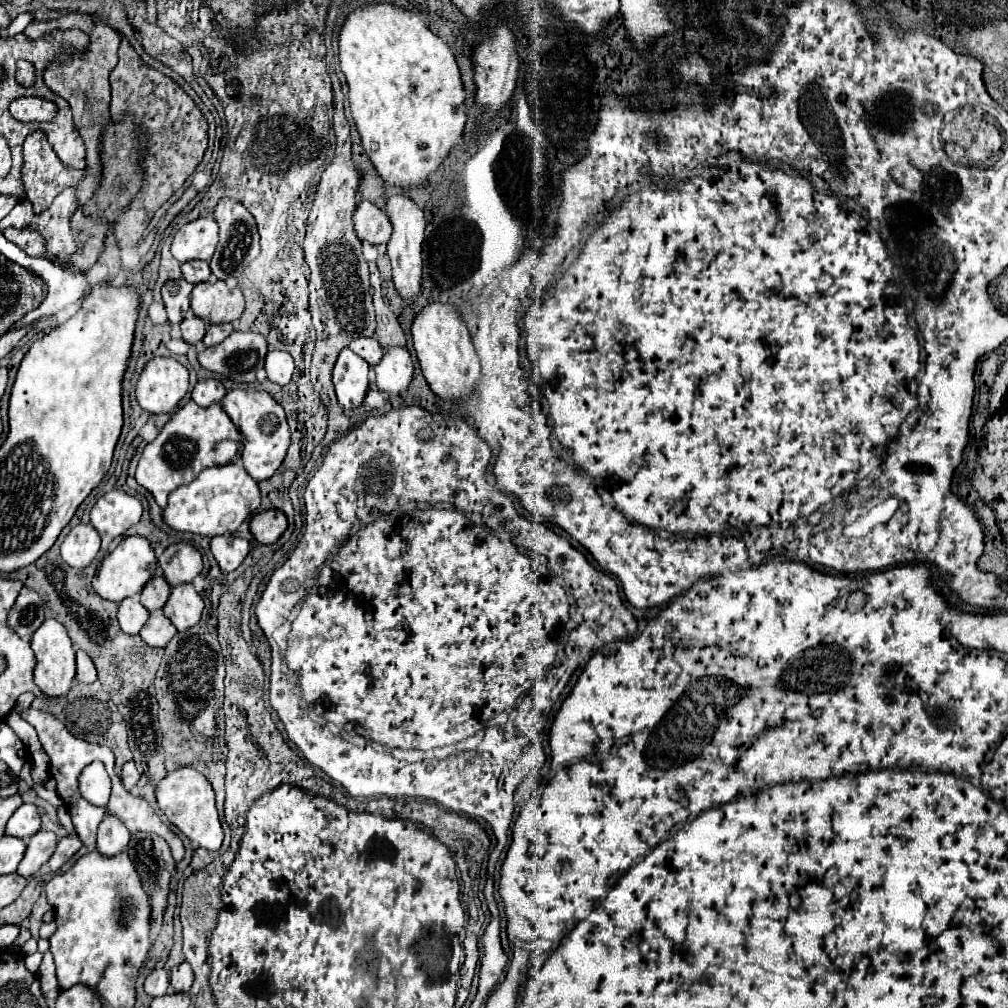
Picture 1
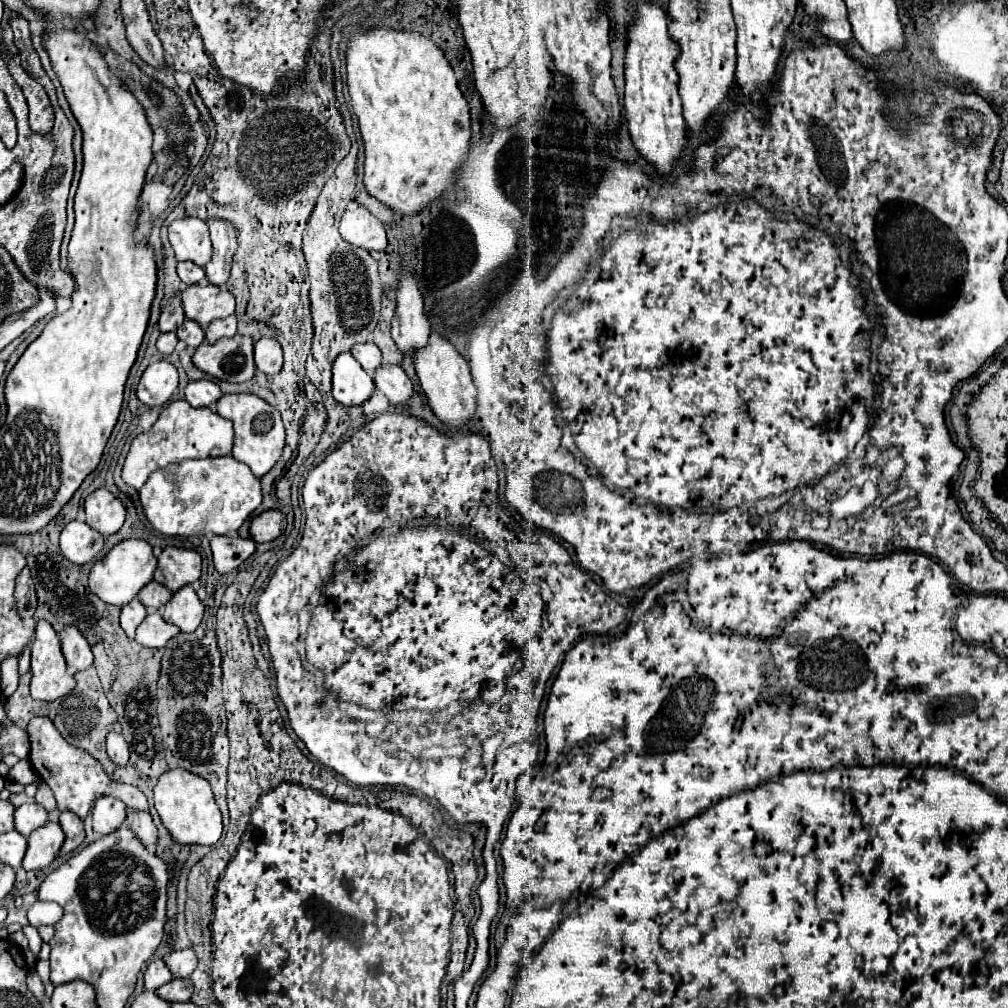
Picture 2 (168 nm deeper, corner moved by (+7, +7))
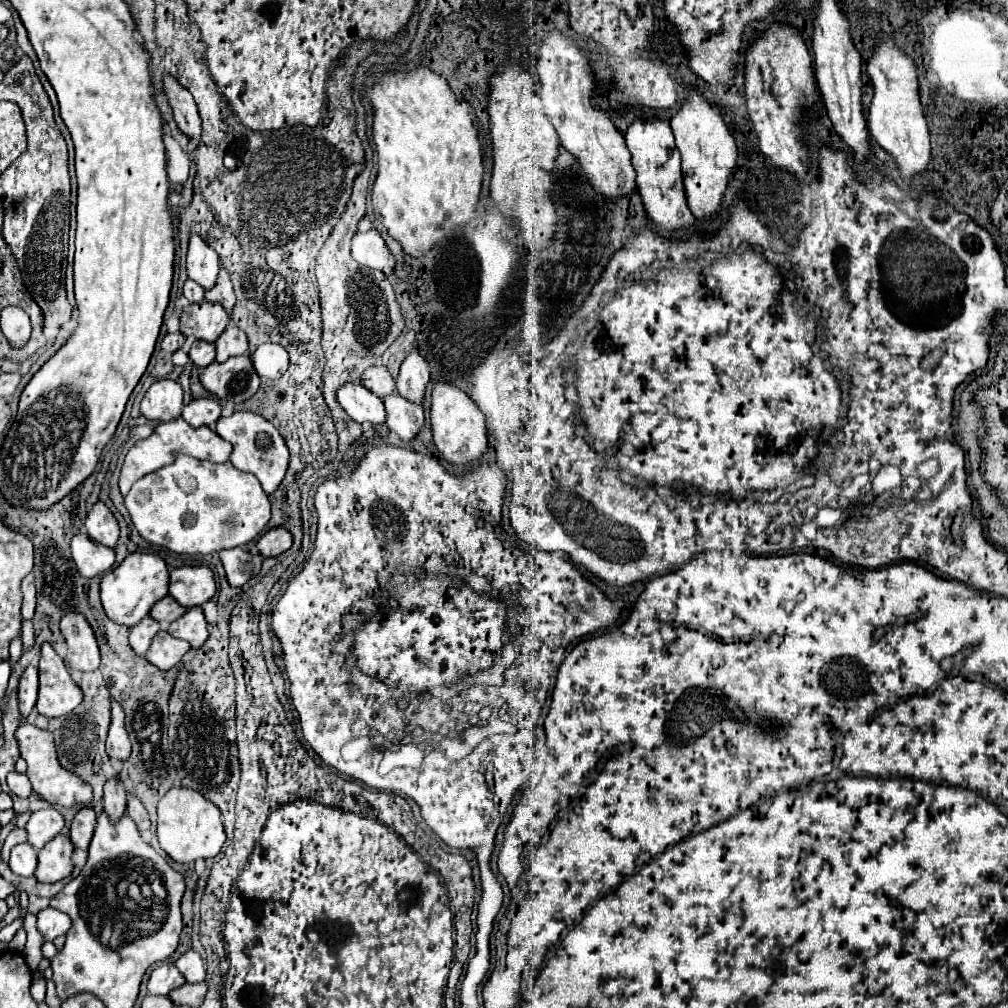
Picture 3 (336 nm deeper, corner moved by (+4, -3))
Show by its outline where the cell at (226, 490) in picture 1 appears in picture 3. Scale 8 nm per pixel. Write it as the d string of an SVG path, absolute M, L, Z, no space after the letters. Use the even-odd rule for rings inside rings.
M174 452L174 462L142 476L124 496L138 534L176 554L212 554L244 546L260 536L270 520L270 500L260 482L232 464L214 464Z

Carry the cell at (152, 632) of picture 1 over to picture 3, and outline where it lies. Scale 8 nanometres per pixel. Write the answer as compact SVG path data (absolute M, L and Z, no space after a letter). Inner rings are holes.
M160 630L158 636L154 638L154 644L150 646L150 652L146 652L144 658L160 670L172 670L180 664L182 656L188 650L190 650L190 644L186 644L184 640L178 640L178 638L170 636L168 632Z

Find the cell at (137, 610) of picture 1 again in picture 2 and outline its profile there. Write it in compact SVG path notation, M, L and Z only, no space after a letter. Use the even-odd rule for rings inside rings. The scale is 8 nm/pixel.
M133 598L129 604L125 604L121 608L121 628L125 630L125 634L129 638L135 636L135 630L143 622L145 614L147 614L147 608L143 608L137 598Z

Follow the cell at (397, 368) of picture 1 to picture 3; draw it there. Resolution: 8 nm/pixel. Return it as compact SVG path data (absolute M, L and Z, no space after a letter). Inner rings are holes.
M394 394L394 396L386 396L384 398L386 404L386 426L392 434L396 434L402 442L412 442L420 428L424 426L424 410L422 406L410 404L408 400L402 400L402 396Z

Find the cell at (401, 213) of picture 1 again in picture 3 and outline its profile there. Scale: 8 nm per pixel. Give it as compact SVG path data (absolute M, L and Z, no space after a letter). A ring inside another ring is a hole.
M414 350L408 354L408 358L402 362L400 374L396 378L398 394L404 396L408 402L422 404L424 402L424 392L430 382L430 368L426 360L422 360L420 352Z

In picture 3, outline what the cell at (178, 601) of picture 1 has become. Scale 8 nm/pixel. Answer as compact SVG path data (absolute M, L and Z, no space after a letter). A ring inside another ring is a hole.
M200 606L188 608L188 612L182 618L178 618L168 626L168 634L190 642L192 648L202 648L202 644L208 638L208 624L204 620L202 608Z

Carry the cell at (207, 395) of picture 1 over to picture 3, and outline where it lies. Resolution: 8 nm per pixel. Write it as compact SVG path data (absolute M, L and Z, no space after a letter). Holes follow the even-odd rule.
M198 398L198 400L192 400L188 406L182 408L182 418L192 428L200 428L200 426L214 428L216 420L220 418L220 404L214 398Z

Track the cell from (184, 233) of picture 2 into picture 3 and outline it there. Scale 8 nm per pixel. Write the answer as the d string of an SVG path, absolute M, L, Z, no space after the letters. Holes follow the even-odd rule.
M190 236L186 270L188 270L188 276L194 282L198 282L204 290L214 288L220 272L218 254L200 236Z

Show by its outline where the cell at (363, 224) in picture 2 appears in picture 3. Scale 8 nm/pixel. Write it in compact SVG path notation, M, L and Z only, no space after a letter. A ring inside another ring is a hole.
M376 230L358 232L352 240L352 258L368 268L390 272L396 264L394 256L386 248L382 236Z

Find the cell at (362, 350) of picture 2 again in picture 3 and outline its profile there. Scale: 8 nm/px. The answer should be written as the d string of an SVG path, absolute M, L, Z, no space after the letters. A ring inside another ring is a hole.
M376 364L362 374L362 386L366 386L370 392L374 392L380 398L396 392L396 382L382 364Z

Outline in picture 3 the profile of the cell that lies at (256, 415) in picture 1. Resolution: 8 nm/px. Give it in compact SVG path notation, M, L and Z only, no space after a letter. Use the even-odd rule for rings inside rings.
M234 412L232 416L220 418L216 422L216 434L232 444L230 462L238 470L246 470L246 472L254 474L266 494L272 494L278 488L278 484L284 480L286 468L288 468L288 448L282 440L280 432L266 418L262 418L254 412Z

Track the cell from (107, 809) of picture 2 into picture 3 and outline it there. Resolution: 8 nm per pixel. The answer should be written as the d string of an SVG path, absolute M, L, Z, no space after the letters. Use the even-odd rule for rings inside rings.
M118 776L110 778L104 786L104 798L102 798L102 804L104 804L104 810L108 812L110 820L118 820L124 810L126 810L126 790L124 790L124 784Z

